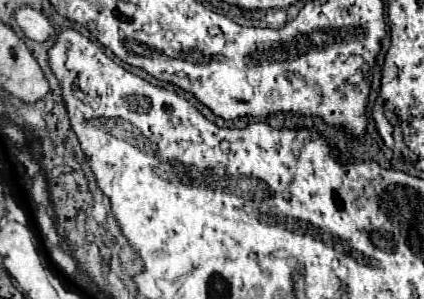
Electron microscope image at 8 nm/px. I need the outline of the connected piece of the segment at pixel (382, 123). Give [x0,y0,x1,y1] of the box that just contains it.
[373,101,394,149]

